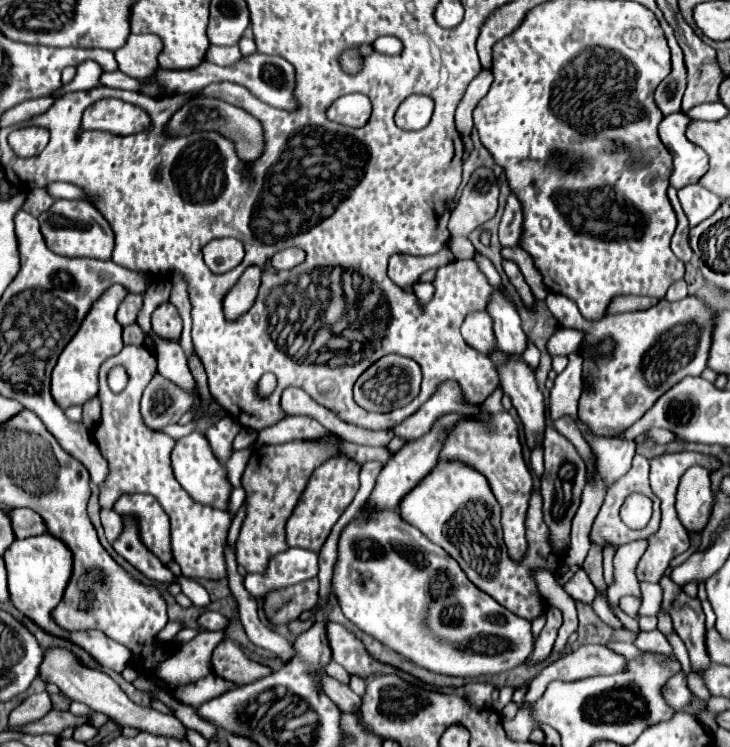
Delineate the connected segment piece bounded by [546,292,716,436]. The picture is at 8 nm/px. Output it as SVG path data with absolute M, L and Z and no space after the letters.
M548 292L546 306L552 312L552 316L568 328L578 328L586 332L584 346L598 344L606 336L612 336L616 342L616 352L608 360L598 360L596 364L584 364L584 376L590 382L590 390L582 392L578 414L580 418L590 426L590 430L598 436L614 436L622 432L624 428L632 426L636 420L640 420L648 408L674 384L678 384L686 376L698 376L706 368L708 352L712 346L712 332L714 332L714 308L710 308L702 298L686 296L678 302L658 302L656 306L642 310L642 312L626 312L616 316L604 316L604 320L586 320L580 316L580 310L572 300L560 294Z

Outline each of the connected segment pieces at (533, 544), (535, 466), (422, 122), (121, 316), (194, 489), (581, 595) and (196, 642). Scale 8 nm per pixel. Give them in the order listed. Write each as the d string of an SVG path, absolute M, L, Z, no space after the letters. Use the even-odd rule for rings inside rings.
M460 462L438 464L400 504L400 516L412 526L422 530L434 544L444 548L466 572L468 580L482 592L490 594L504 608L520 618L534 620L542 610L542 596L538 594L536 582L530 572L536 566L554 568L556 556L548 544L548 528L542 520L541 494L534 492L529 502L529 519L526 519L528 550L520 562L508 556L506 544L502 540L500 508L484 476L470 470Z
M542 448L532 450L530 466L532 466L532 472L534 472L538 478L542 478L542 472L544 472L544 464L542 464Z
M412 94L400 104L396 112L396 124L404 130L420 130L430 122L432 112L434 112L432 98Z
M131 293L131 301L123 301L119 308L116 318L122 326L128 326L132 322L136 322L136 316L143 305L143 297L140 294Z
M192 432L180 440L176 440L176 446L172 450L172 468L174 468L174 476L176 480L186 488L186 492L202 502L208 504L212 508L220 508L224 510L228 506L228 496L230 496L230 482L226 478L226 470L224 466L212 456L212 450L208 448L208 442L204 440L204 434Z
M578 570L563 588L574 600L592 600L592 582L584 570Z
M214 630L214 632L202 632L194 640L180 646L180 652L168 660L168 664L160 666L160 672L156 672L156 680L164 680L170 686L176 684L188 684L196 682L212 672L210 656L214 646L224 638L226 630Z

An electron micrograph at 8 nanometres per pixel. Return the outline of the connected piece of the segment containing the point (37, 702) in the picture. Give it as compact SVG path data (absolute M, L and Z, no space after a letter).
M46 692L42 694L32 694L30 698L26 698L18 708L14 708L10 712L10 726L20 726L20 724L26 724L26 722L32 722L32 720L38 720L40 716L44 716L46 712L50 712L52 704L50 704L50 698Z

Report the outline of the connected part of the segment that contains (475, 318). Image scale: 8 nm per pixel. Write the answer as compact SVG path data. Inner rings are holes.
M472 312L462 324L464 340L482 354L492 354L496 350L496 338L492 336L492 318L488 312Z

